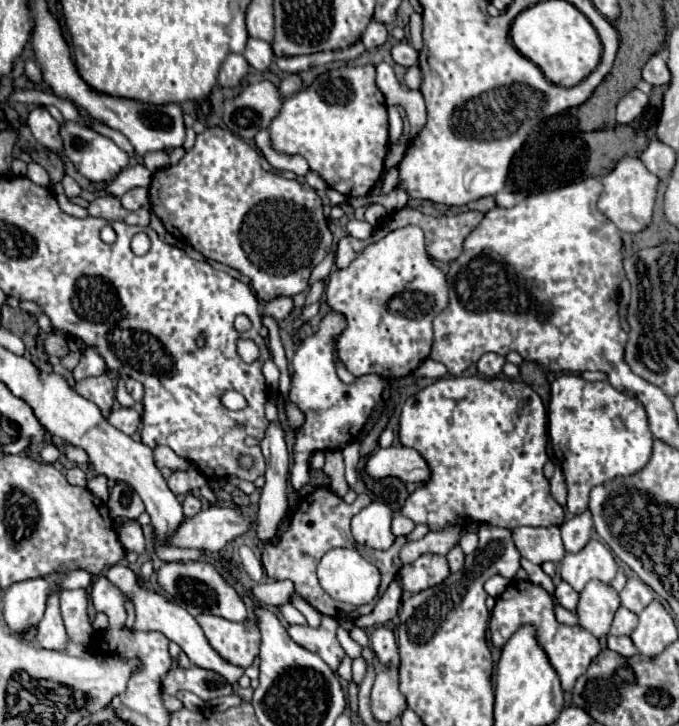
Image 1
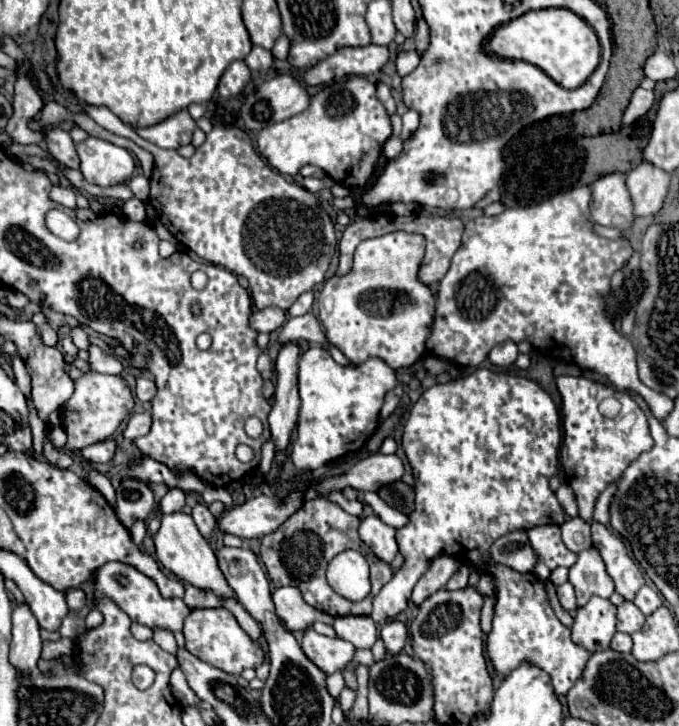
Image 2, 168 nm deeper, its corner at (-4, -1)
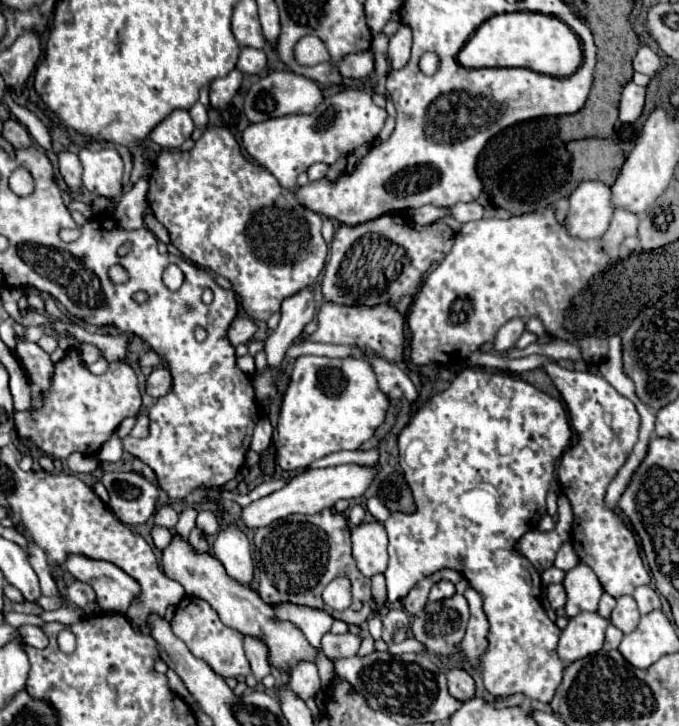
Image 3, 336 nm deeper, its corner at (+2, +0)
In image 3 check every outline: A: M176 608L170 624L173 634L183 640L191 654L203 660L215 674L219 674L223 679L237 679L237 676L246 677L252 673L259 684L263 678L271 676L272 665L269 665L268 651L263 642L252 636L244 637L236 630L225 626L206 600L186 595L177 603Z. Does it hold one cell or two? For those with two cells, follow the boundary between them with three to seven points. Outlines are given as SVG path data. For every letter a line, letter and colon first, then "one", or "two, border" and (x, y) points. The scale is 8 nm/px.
A: two, border (244, 637), (243, 650), (252, 672)

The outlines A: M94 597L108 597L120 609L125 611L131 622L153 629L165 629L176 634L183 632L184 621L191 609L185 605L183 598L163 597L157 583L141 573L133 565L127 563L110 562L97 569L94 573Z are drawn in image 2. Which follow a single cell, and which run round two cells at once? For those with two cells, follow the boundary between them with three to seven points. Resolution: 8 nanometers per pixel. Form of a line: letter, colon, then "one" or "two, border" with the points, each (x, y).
A: one

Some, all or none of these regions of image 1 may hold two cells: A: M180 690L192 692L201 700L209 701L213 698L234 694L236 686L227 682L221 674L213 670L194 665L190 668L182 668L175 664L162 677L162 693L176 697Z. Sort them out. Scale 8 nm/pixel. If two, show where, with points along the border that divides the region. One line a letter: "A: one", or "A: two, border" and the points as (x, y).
A: one

